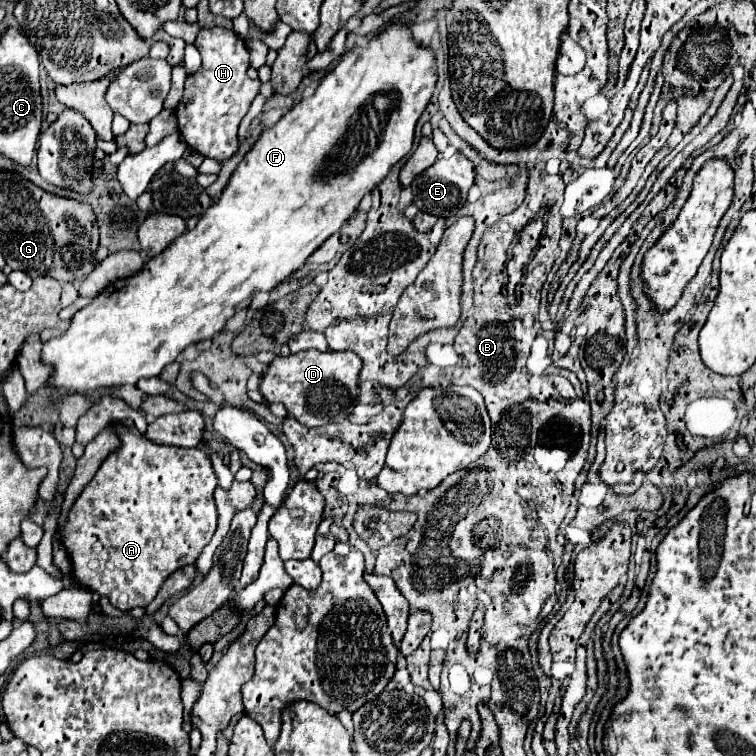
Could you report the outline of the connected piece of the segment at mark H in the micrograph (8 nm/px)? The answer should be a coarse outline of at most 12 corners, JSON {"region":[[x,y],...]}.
{"region":[[204,28],[176,106],[192,152],[224,162],[262,82],[232,30]]}

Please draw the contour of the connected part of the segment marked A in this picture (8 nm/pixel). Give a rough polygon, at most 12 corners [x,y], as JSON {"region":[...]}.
{"region":[[118,426],[60,528],[74,582],[124,612],[218,519],[206,450]]}

